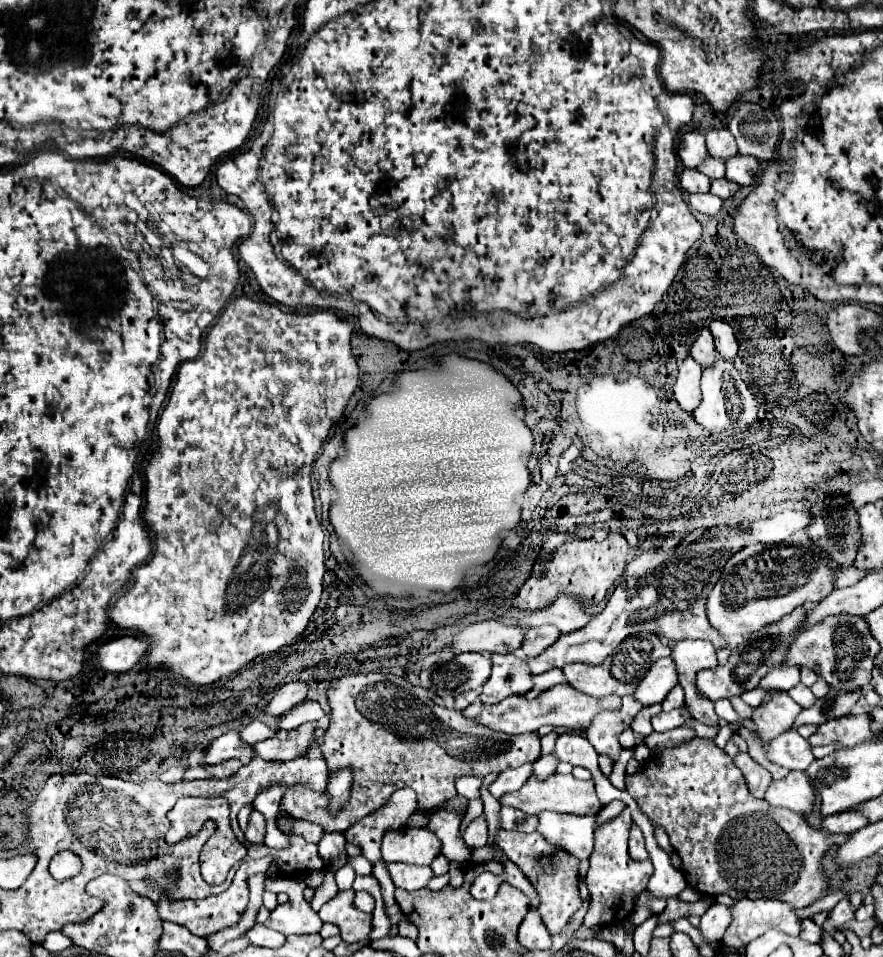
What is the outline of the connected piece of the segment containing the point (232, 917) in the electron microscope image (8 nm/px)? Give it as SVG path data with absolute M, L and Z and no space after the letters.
M248 861L244 865L240 865L240 869L236 871L236 877L230 885L228 891L220 893L220 895L210 895L206 899L200 901L192 901L192 899L184 899L184 901L172 901L172 899L164 899L158 903L158 915L164 921L172 921L172 923L180 923L184 925L190 933L206 937L210 933L216 933L224 927L236 925L240 915L244 913L246 905L248 905L248 877L256 875L256 873L266 873L268 871L268 861Z

